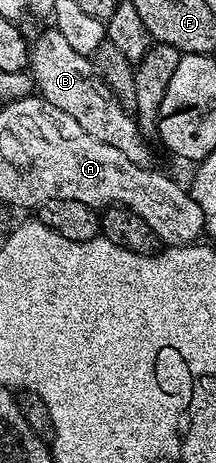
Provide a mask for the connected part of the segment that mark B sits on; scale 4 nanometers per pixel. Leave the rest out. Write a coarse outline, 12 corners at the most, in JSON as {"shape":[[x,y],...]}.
{"shape":[[54,29],[30,47],[39,98],[152,167],[135,114]]}

